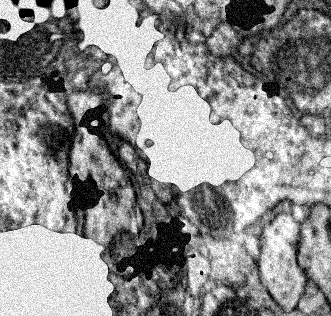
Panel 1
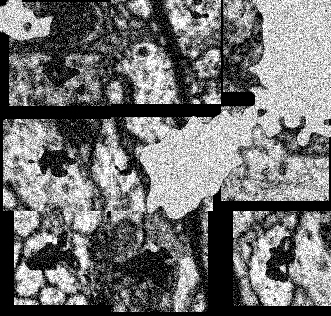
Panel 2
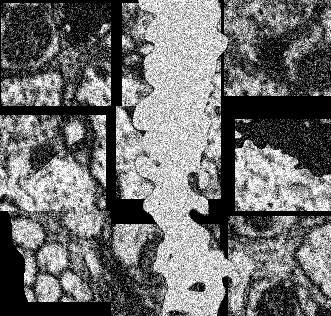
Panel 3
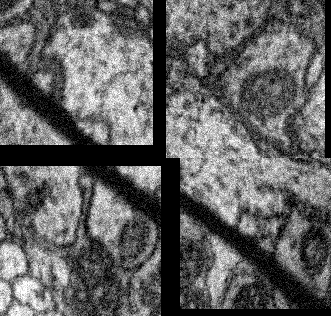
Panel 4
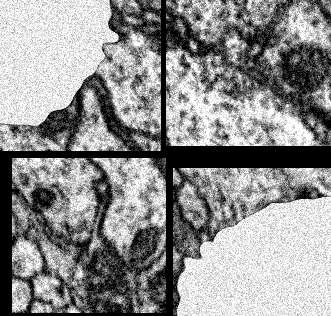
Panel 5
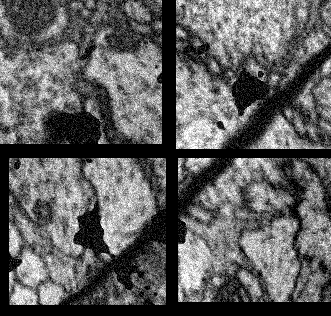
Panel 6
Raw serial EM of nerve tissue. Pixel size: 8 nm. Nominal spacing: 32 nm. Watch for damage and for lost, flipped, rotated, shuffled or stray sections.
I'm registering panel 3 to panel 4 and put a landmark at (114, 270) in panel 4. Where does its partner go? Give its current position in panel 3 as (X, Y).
(135, 291)

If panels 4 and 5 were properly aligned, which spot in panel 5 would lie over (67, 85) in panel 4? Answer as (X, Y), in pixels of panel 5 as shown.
(114, 97)

